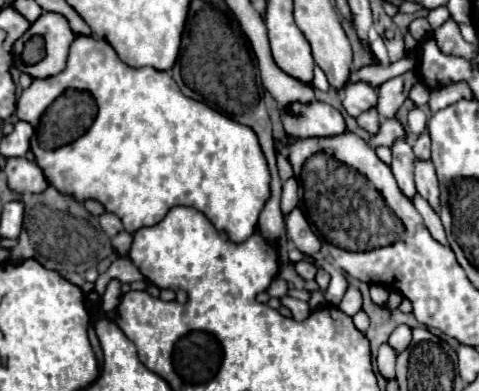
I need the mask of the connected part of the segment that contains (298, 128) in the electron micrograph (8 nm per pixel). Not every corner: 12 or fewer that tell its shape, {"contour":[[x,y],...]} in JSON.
{"contour":[[318,100],[288,104],[282,124],[294,138],[336,136],[342,114]]}

